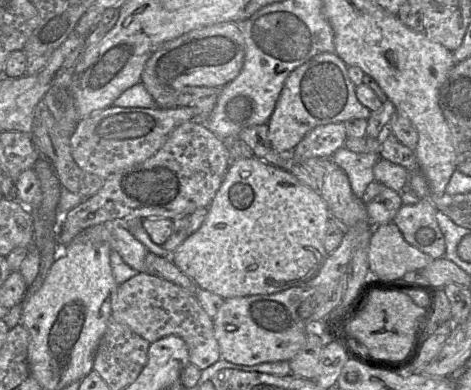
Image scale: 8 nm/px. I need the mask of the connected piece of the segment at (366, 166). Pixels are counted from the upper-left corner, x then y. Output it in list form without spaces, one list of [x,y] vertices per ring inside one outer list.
[[[345,146],[338,149],[331,157],[350,181],[351,189],[357,198],[362,198],[367,186],[375,181],[373,167],[380,159],[379,154],[355,153]]]

